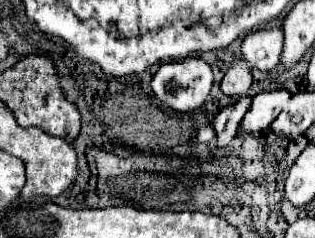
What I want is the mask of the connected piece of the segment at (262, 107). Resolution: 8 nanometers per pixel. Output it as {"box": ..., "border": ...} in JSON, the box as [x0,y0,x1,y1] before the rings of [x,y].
{"box":[240,89,292,131],"border":[[[276,89],[276,91],[264,91],[258,93],[254,97],[252,109],[246,113],[246,117],[242,119],[240,131],[262,131],[266,127],[270,127],[270,123],[280,115],[280,111],[284,109],[284,105],[290,101],[292,93],[286,89]]]}

